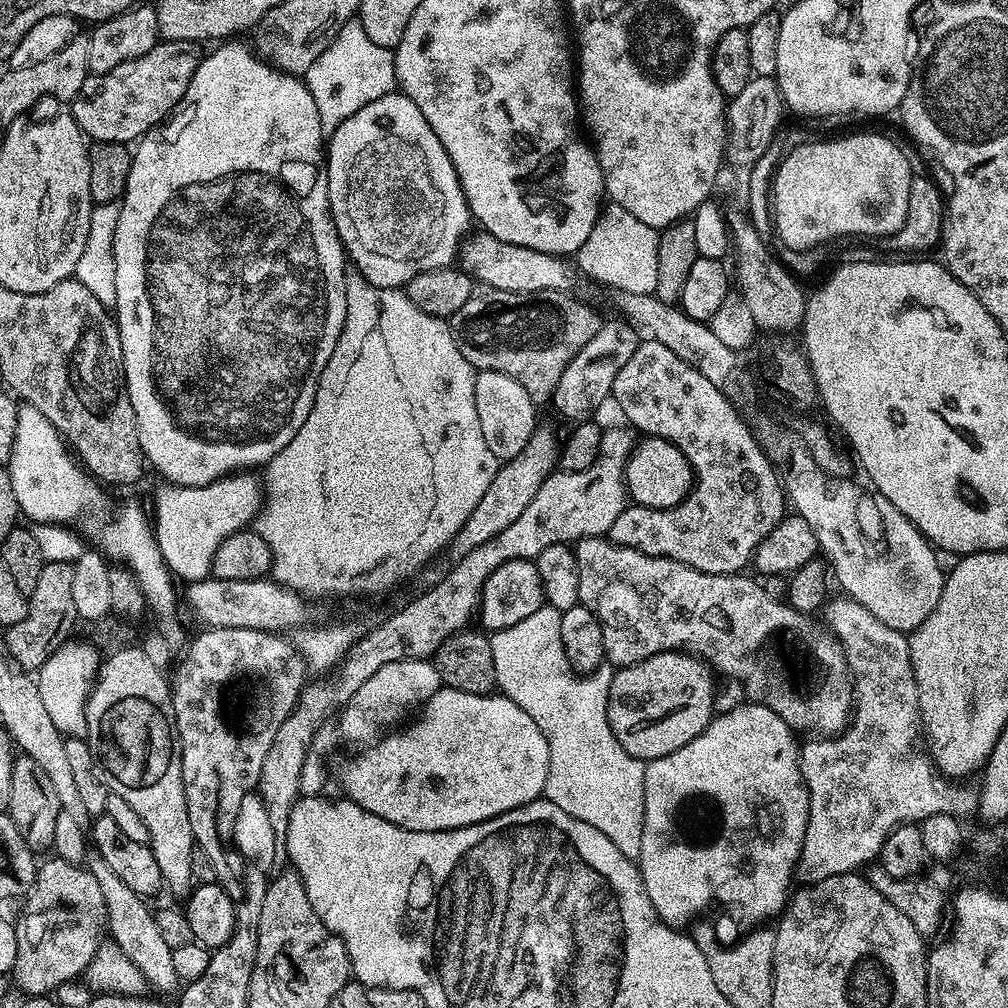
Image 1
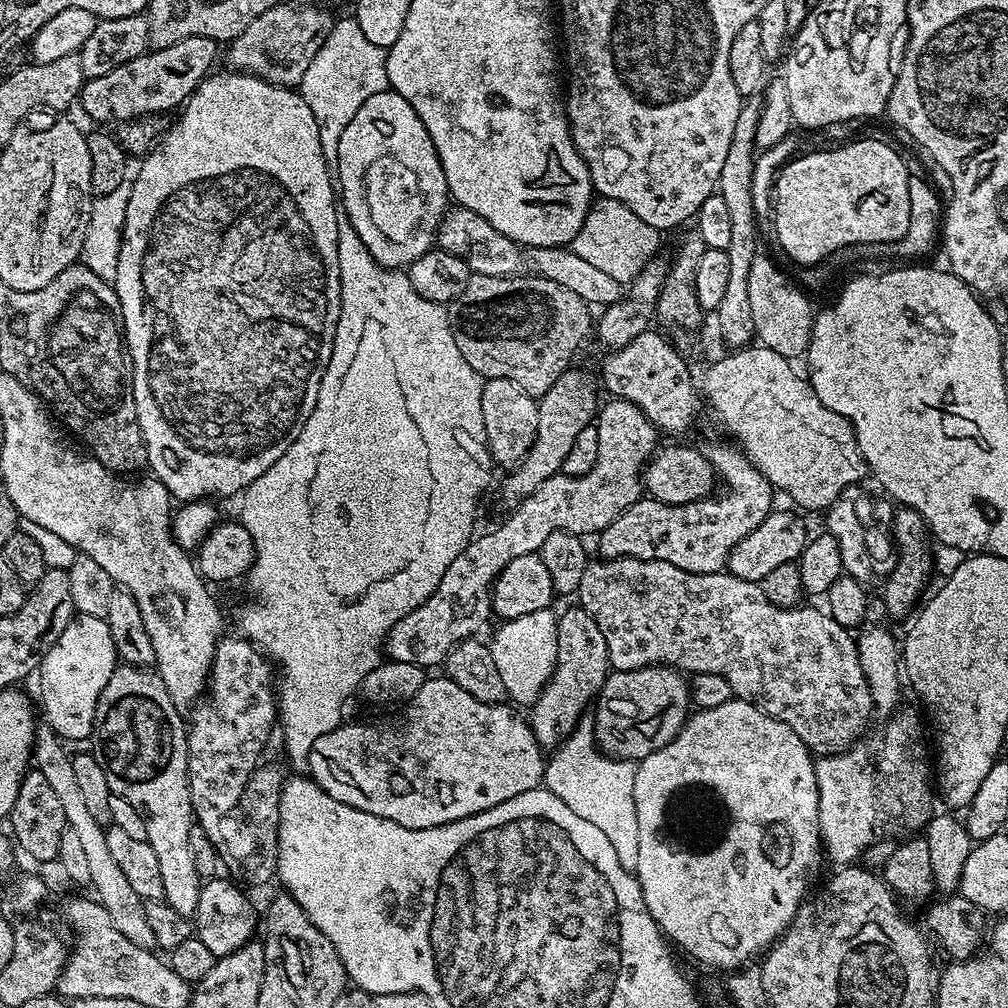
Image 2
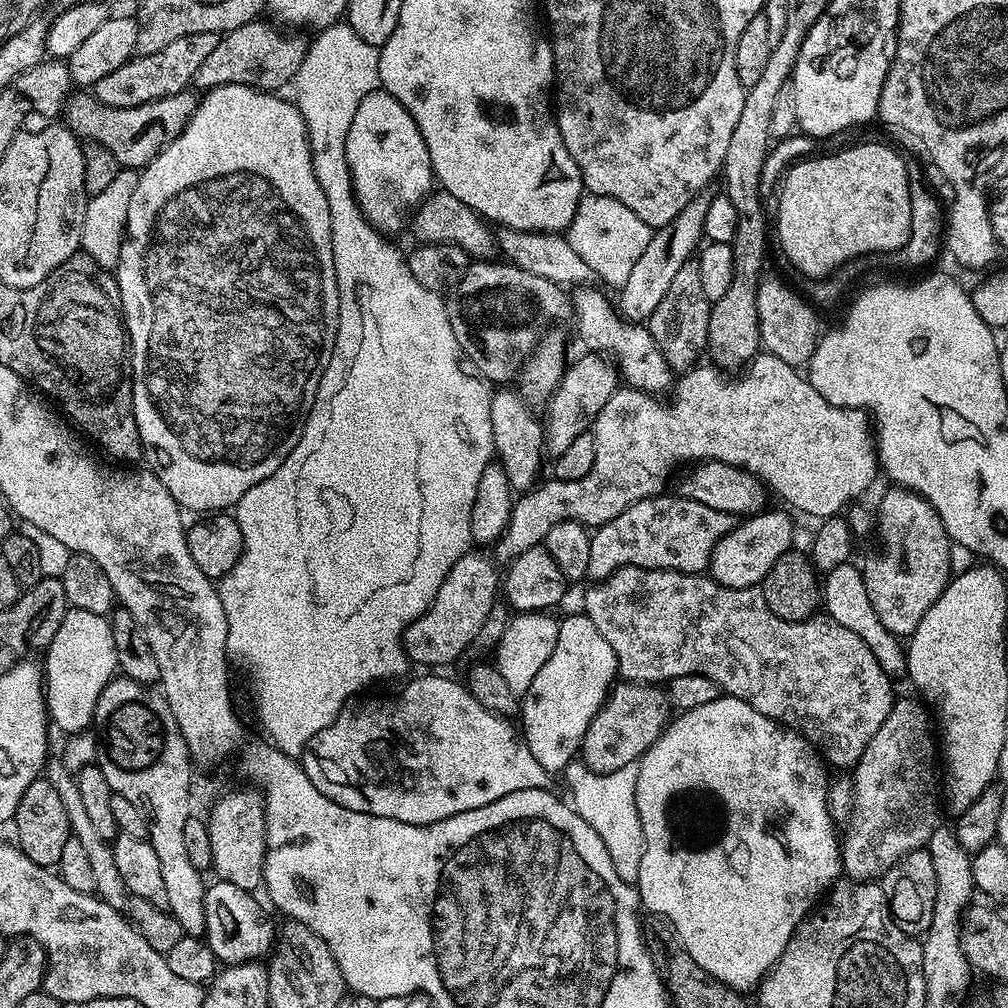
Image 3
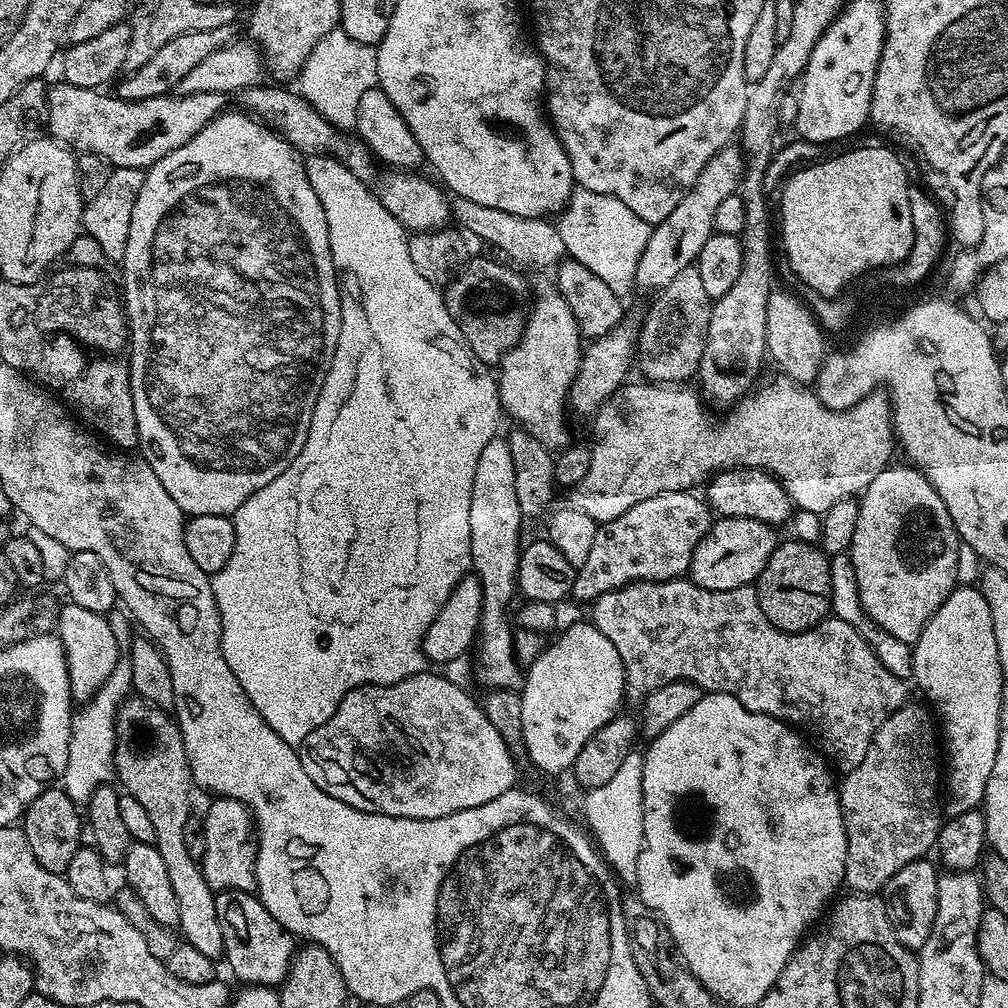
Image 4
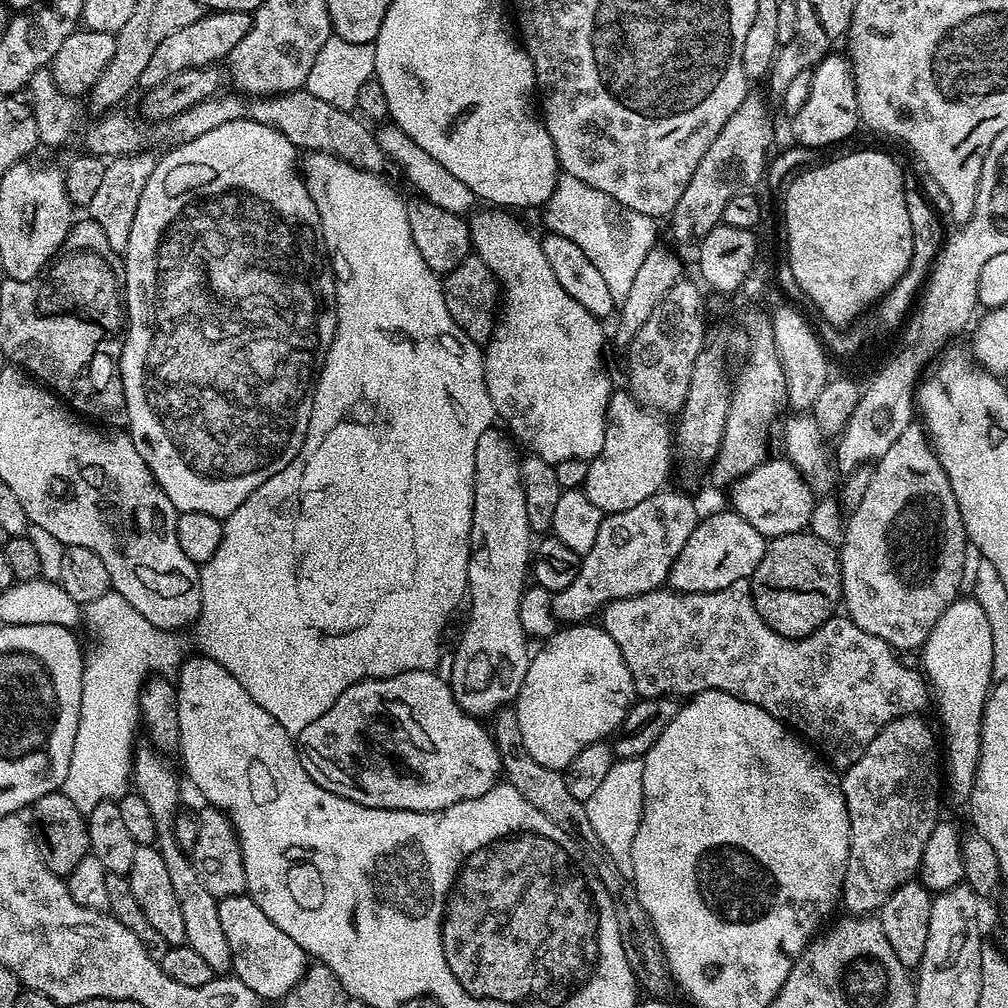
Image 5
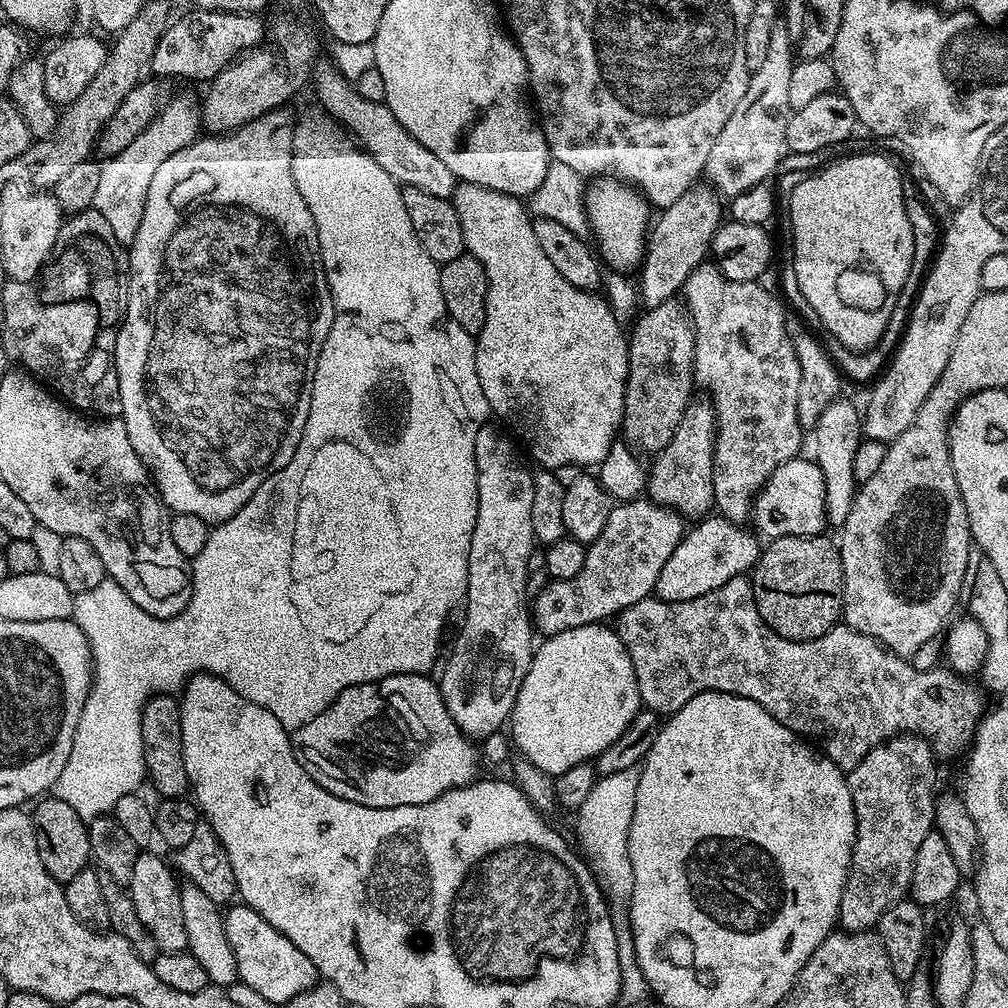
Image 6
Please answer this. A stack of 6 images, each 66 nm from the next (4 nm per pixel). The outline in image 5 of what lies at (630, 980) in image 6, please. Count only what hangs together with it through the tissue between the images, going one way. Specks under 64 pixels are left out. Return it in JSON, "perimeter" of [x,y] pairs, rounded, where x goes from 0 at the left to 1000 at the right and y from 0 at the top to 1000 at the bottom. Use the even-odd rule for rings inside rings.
{"perimeter":[[[638,753],[611,754],[605,760],[605,768],[601,768],[597,780],[593,780],[593,785],[581,796],[581,808],[585,808],[593,835],[597,835],[597,839],[601,839],[601,847],[613,855],[613,863],[624,870],[627,868],[627,840],[639,803],[638,763]]]}

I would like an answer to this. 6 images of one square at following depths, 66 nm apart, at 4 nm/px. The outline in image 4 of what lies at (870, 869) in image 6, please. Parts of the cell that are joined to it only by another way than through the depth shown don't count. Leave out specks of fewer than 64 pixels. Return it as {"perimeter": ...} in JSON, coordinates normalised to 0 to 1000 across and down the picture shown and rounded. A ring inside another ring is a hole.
{"perimeter":[[[906,696],[900,697],[875,716],[863,736],[863,744],[859,744],[859,752],[847,760],[847,764],[836,767],[832,775],[833,784],[833,803],[837,809],[837,822],[839,823],[839,863],[837,864],[837,877],[849,887],[869,887],[874,883],[880,882],[883,871],[895,863],[895,859],[901,859],[908,853],[916,853],[924,846],[929,839],[929,832],[933,826],[935,816],[935,754],[931,749],[931,722],[927,717],[926,709]]]}

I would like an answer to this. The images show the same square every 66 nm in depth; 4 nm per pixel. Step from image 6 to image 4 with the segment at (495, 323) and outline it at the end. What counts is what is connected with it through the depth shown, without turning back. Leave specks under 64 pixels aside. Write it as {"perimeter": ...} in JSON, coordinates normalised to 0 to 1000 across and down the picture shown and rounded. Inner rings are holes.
{"perimeter":[[[544,284],[533,294],[531,291],[522,310],[516,337],[494,362],[496,404],[503,416],[505,413],[513,417],[516,420],[513,421],[515,428],[526,431],[545,446],[563,444],[565,439],[563,417],[560,409],[563,388],[575,362],[576,348],[577,334],[569,308],[551,285]]]}

